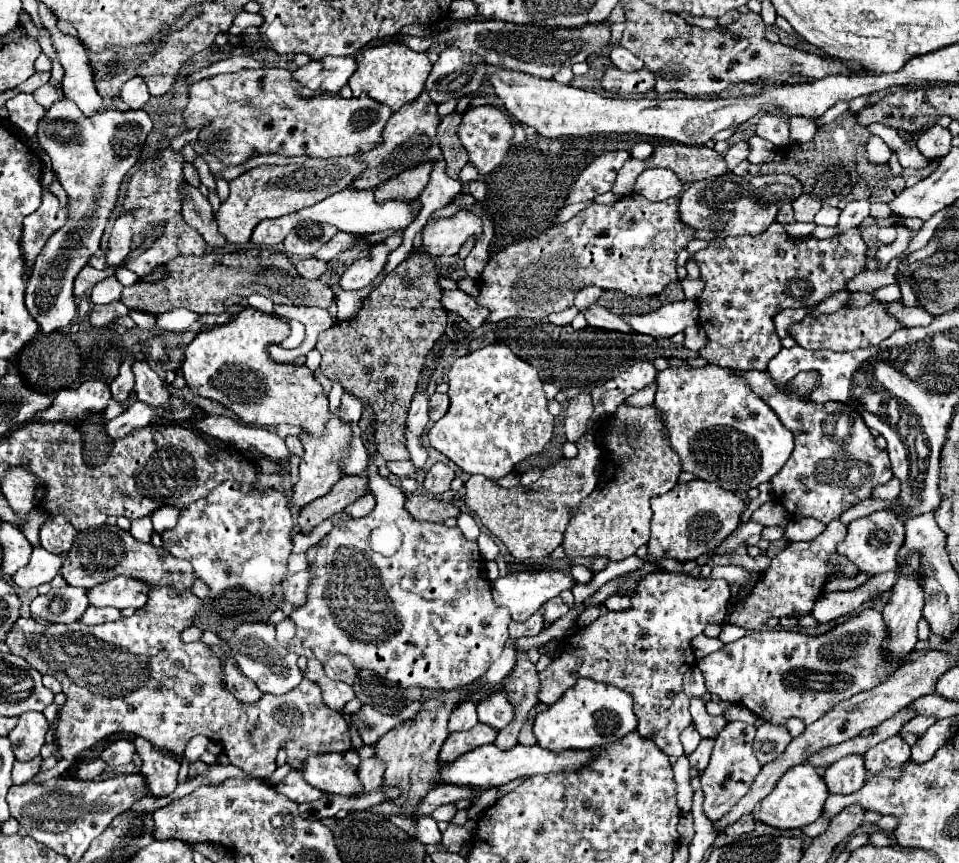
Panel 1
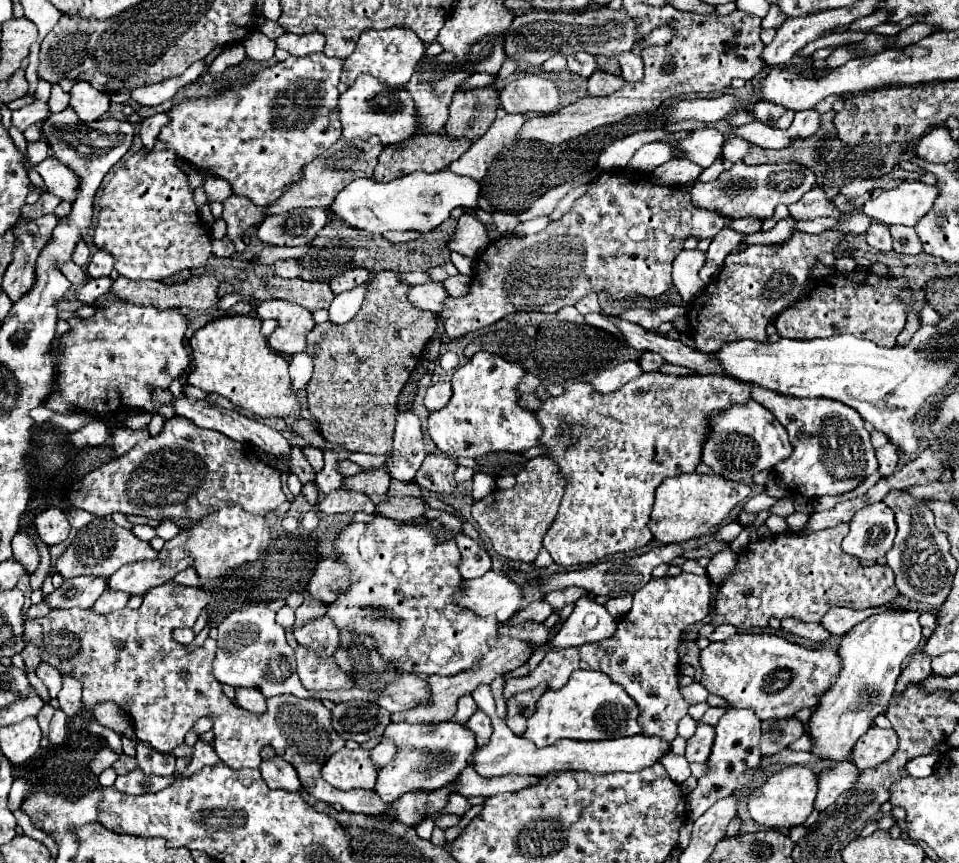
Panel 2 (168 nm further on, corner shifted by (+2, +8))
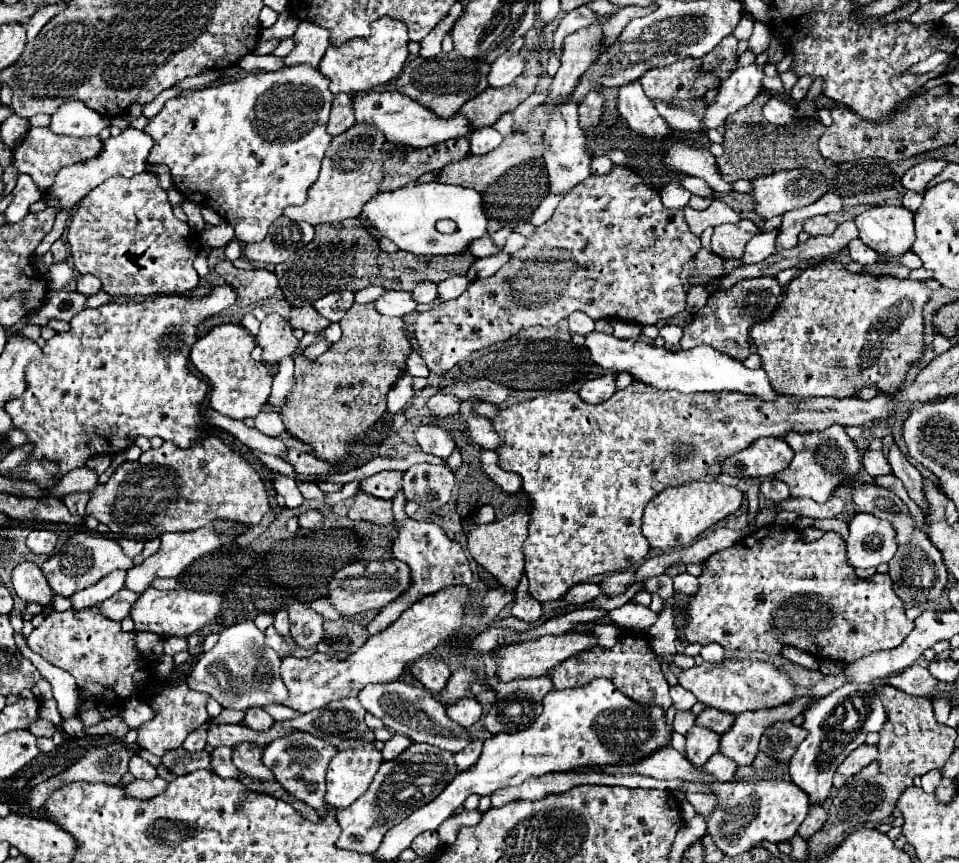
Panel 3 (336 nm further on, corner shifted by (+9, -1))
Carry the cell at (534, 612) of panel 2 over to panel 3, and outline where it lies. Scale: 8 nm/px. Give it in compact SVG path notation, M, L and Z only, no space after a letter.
M526 577L520 579L520 585L516 587L514 593L516 593L516 601L512 605L512 615L524 623L536 623L542 615L542 605L530 597Z

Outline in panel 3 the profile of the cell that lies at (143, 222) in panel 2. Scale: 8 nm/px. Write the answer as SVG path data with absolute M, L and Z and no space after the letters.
M154 173L130 179L110 177L92 189L72 217L68 243L74 269L98 277L108 295L180 295L200 281L192 267L198 243L192 239L188 223L174 217L166 191Z

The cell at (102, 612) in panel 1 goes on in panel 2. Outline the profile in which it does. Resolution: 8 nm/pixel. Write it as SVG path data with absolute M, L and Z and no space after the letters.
M105 590L105 592L97 598L97 602L93 604L93 610L95 610L97 614L109 614L109 612L113 612L113 610L123 608L123 606L127 604L127 600L129 600L129 596L125 596L125 592L109 592L109 590Z

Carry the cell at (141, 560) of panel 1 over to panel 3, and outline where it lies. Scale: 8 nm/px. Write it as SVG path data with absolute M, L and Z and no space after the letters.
M76 533L72 535L64 545L62 549L52 555L42 571L44 571L44 577L48 581L48 585L52 587L52 591L56 595L62 595L62 597L72 597L76 591L80 589L86 589L90 585L94 585L96 581L100 581L102 577L106 577L108 573L116 571L116 569L130 569L134 567L132 559L126 557L118 545L118 541L114 539L106 539L106 537L94 537L90 533Z

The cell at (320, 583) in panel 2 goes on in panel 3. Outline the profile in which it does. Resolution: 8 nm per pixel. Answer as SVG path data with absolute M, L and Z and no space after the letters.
M386 559L386 561L356 561L352 565L346 565L340 569L330 585L328 597L332 599L334 607L344 615L358 615L366 611L380 611L394 599L398 599L404 591L410 589L410 569L406 563L398 559Z

